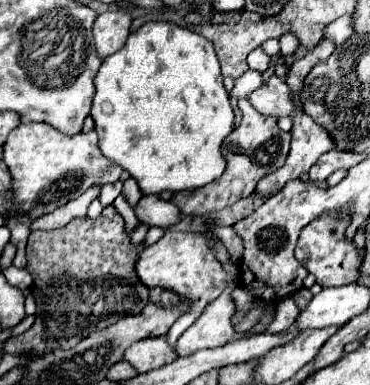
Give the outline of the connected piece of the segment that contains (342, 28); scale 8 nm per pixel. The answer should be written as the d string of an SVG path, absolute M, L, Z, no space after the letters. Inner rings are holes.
M351 16L339 18L339 20L333 20L329 26L325 26L321 40L331 40L335 46L341 46L351 36L351 32L353 32Z

